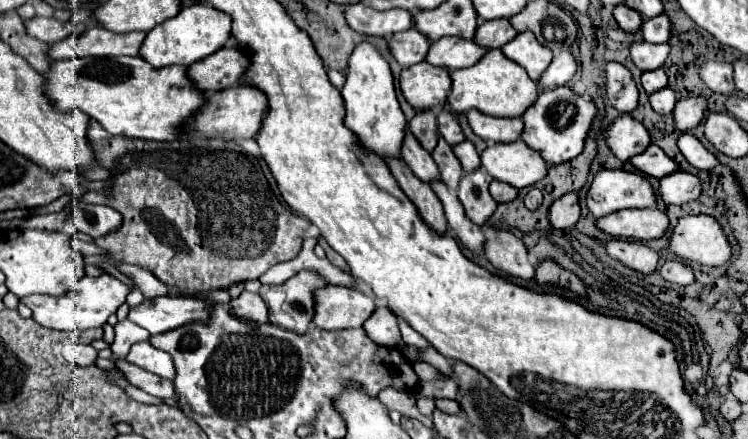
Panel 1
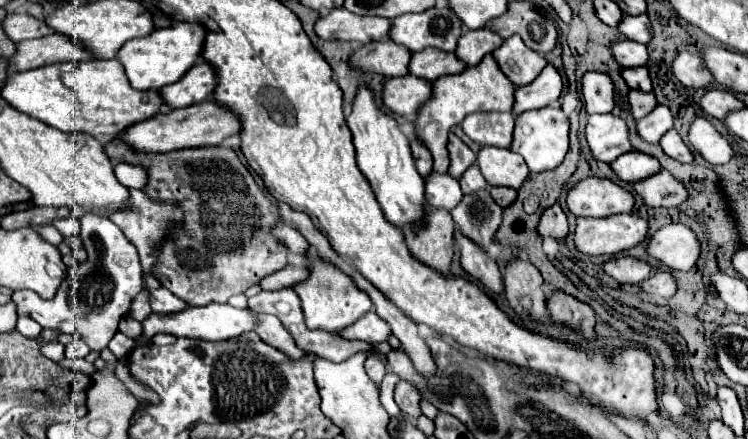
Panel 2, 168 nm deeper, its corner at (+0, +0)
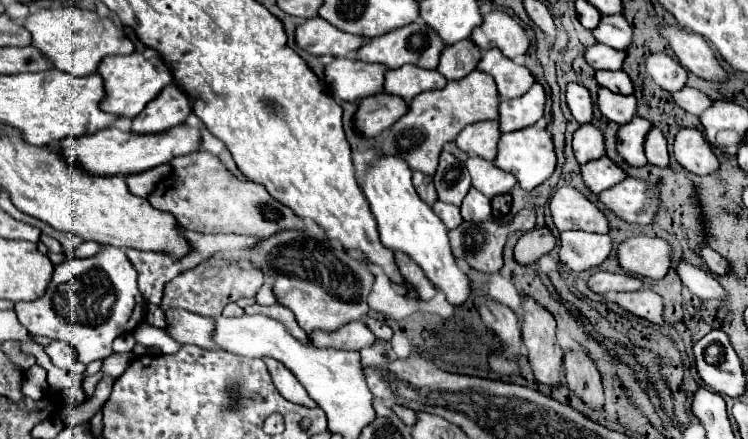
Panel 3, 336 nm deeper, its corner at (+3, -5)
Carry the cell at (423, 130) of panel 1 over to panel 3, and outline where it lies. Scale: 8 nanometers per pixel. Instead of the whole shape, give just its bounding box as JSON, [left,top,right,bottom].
[412,172,438,204]

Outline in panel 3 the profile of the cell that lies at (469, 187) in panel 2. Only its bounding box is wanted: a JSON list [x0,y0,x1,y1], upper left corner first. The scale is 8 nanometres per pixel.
[462,188,490,222]

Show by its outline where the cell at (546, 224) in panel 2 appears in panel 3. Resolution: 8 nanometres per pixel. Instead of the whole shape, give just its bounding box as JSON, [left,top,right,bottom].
[514,226,556,264]

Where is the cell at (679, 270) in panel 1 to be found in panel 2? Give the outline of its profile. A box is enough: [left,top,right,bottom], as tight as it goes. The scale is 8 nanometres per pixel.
[641,271,677,299]

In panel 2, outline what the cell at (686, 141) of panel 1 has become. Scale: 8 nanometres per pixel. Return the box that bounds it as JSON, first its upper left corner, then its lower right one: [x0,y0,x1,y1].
[659,129,693,163]

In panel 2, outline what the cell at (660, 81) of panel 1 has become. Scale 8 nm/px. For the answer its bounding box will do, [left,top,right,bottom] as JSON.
[621,67,653,91]

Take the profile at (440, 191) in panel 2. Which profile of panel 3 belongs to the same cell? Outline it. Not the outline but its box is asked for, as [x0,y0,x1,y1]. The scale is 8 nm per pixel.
[432,200,462,230]

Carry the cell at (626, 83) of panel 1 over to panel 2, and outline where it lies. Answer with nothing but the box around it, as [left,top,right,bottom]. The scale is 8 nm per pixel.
[581,73,615,115]

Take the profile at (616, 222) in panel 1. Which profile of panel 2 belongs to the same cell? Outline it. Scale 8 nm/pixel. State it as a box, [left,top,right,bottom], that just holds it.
[575,213,647,257]

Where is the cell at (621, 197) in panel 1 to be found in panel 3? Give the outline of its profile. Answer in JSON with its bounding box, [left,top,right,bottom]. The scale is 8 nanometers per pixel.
[550,186,610,234]

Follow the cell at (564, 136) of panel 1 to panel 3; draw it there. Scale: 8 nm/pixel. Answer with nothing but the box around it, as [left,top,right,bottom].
[494,124,556,190]

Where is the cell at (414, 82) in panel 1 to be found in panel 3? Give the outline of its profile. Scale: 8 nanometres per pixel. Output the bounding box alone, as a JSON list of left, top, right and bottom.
[354,94,408,136]

